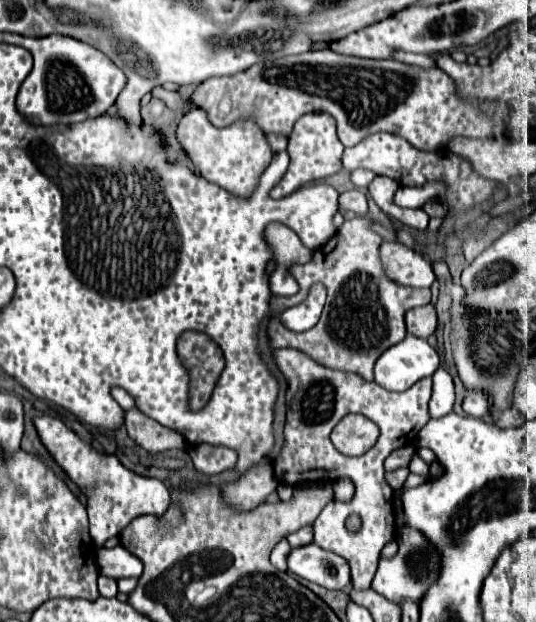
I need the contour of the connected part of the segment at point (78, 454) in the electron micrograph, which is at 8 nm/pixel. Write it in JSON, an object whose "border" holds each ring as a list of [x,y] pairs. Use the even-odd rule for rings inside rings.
{"border":[[[42,413],[34,419],[38,435],[46,449],[54,455],[56,463],[70,475],[74,483],[82,487],[88,497],[88,519],[90,535],[98,547],[102,547],[110,537],[120,535],[130,521],[140,515],[160,517],[158,505],[158,483],[148,483],[148,477],[128,471],[114,455],[102,455],[84,443],[58,415]]]}

